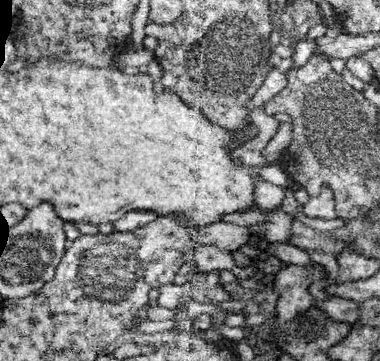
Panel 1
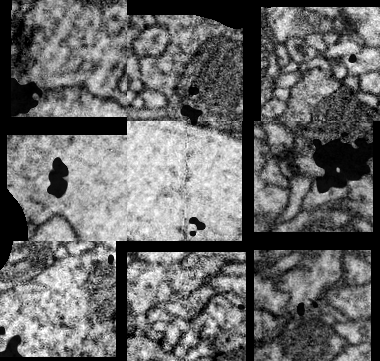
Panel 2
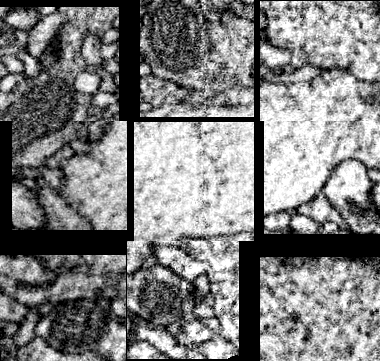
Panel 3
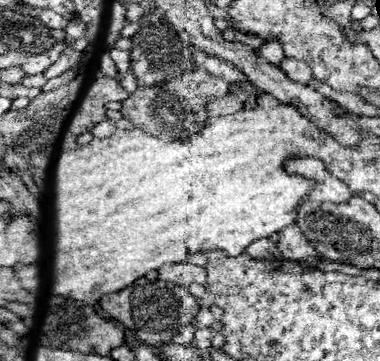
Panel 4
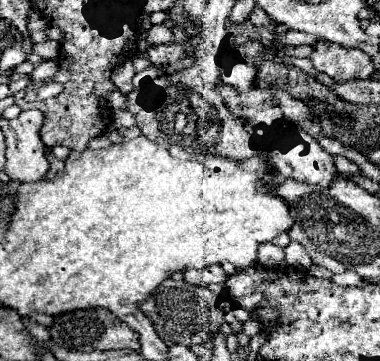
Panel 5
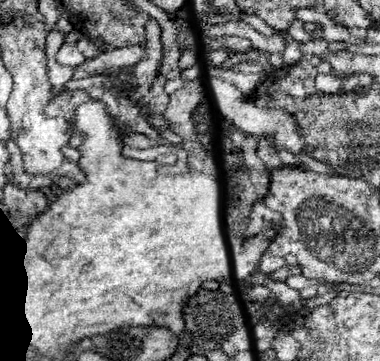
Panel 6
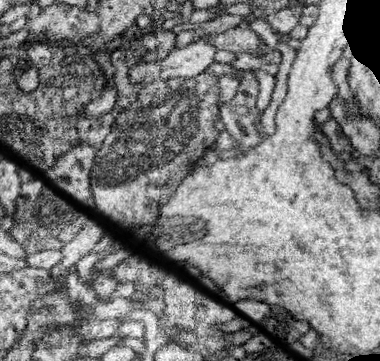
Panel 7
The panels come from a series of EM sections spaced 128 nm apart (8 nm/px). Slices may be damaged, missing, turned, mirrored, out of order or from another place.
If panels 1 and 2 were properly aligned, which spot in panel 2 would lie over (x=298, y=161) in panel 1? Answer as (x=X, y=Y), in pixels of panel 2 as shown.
(x=291, y=161)

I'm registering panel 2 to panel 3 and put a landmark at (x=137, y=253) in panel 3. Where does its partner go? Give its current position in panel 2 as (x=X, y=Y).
(x=233, y=289)

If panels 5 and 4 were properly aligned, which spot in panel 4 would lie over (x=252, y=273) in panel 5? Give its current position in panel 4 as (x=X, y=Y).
(x=236, y=270)

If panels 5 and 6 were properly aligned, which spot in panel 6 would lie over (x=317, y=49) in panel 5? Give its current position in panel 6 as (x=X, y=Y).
(x=320, y=59)

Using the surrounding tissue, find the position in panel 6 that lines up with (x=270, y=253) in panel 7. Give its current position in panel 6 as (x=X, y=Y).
(x=137, y=275)

